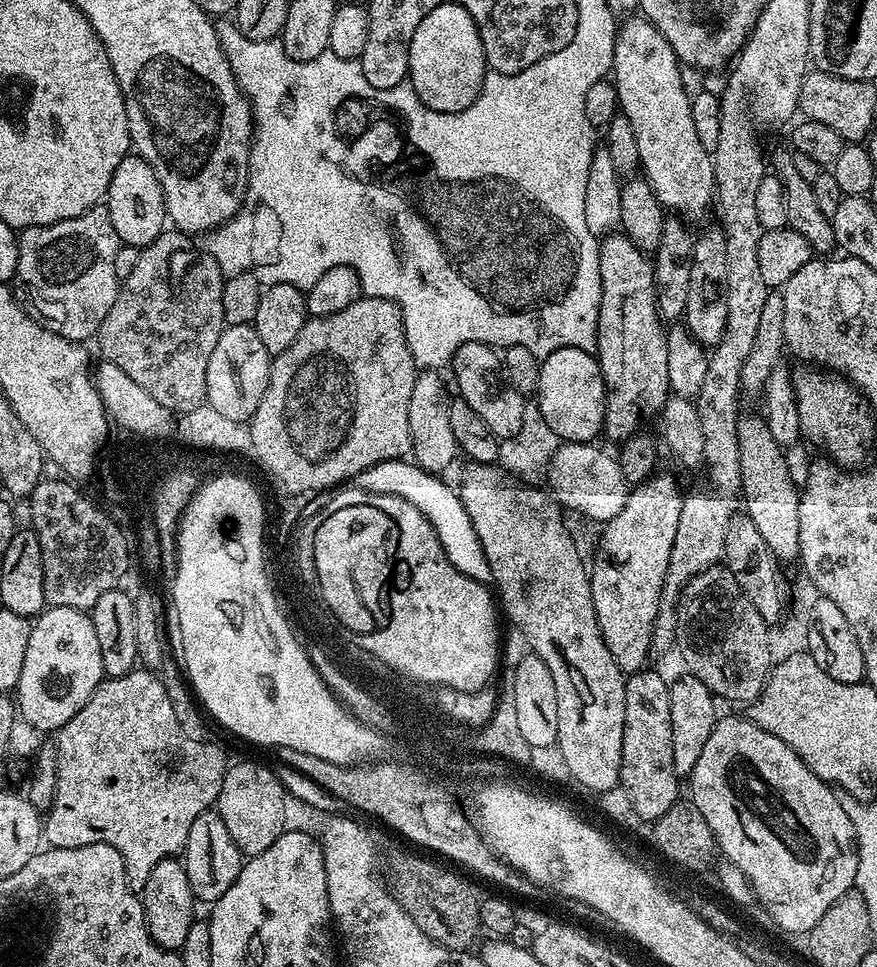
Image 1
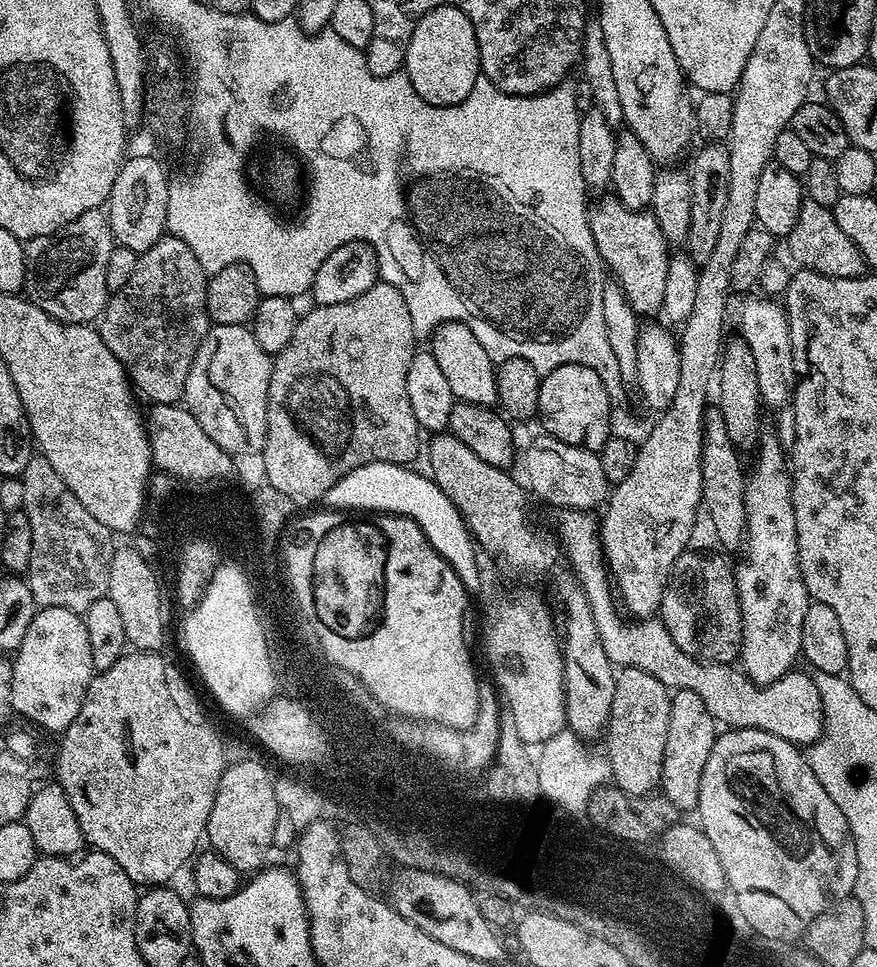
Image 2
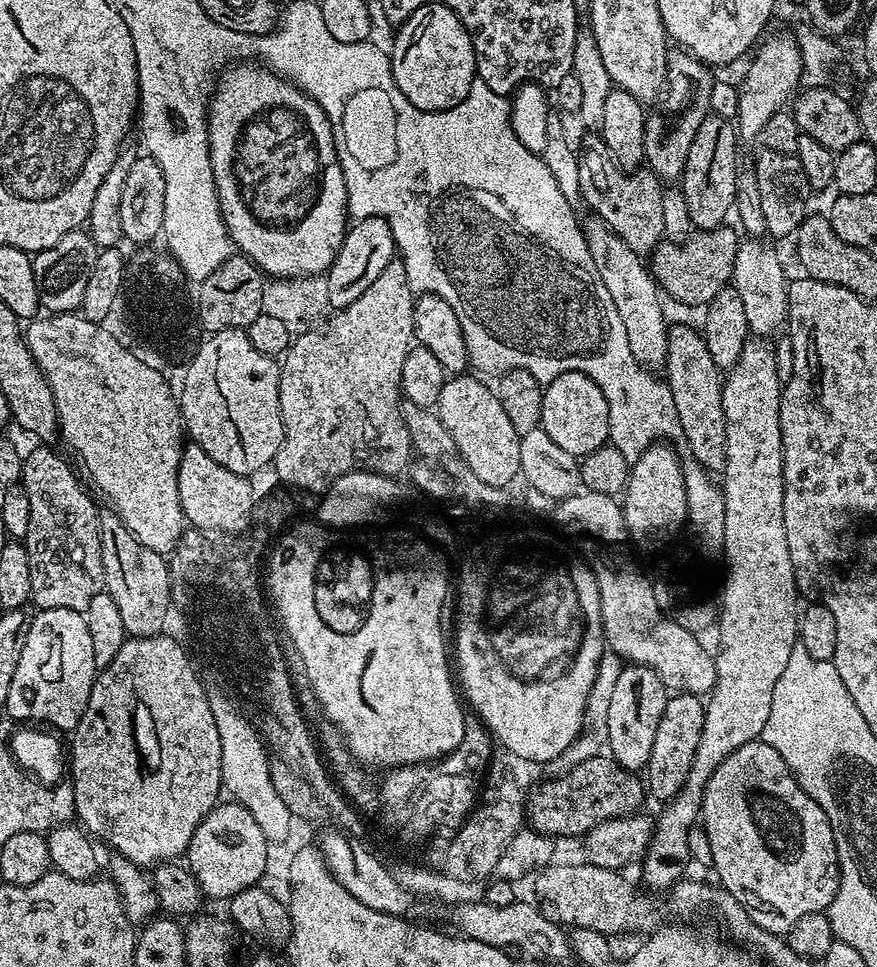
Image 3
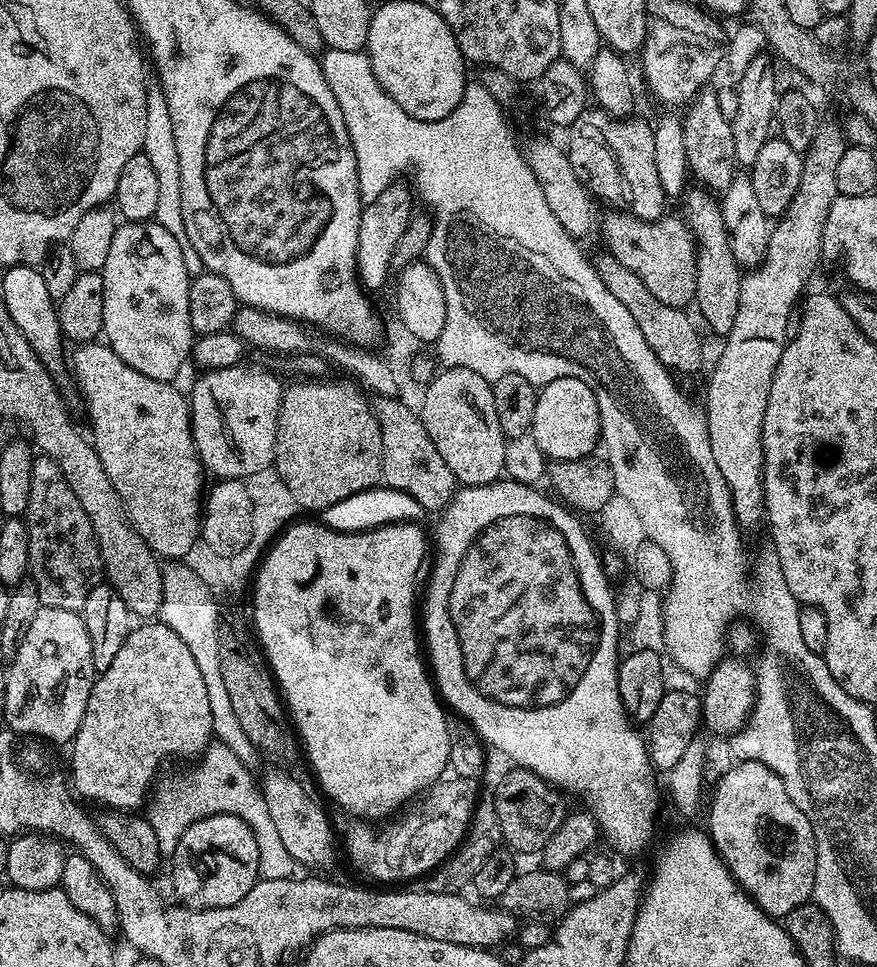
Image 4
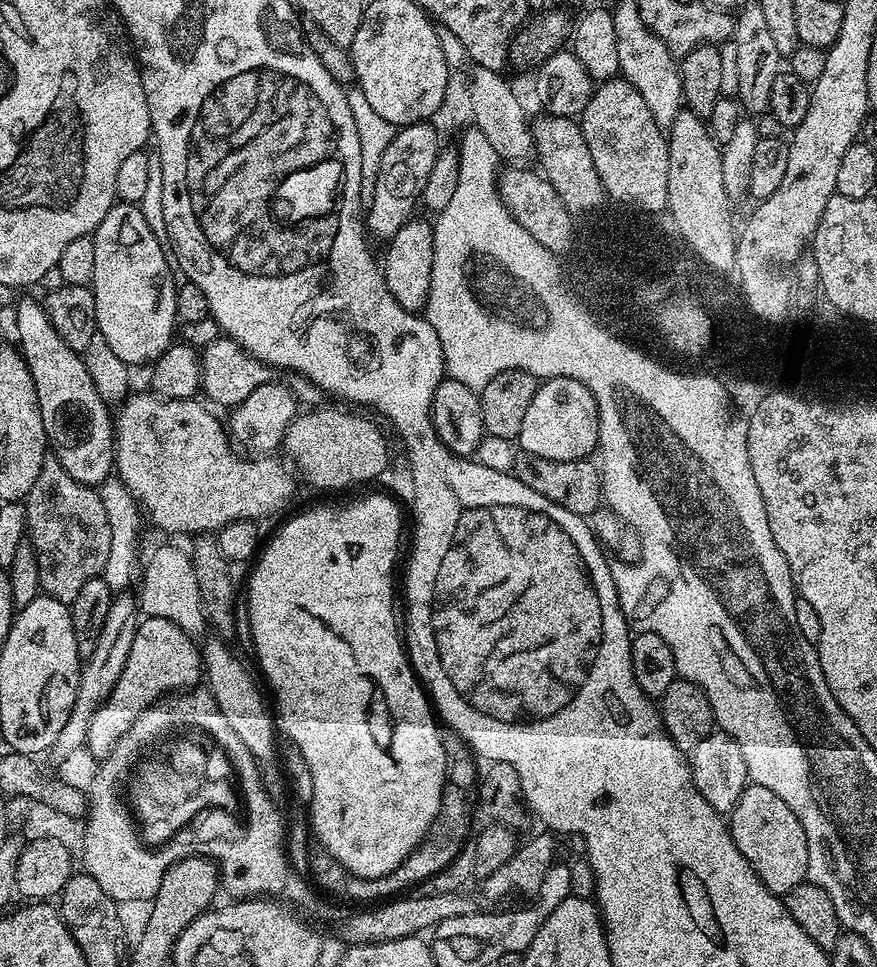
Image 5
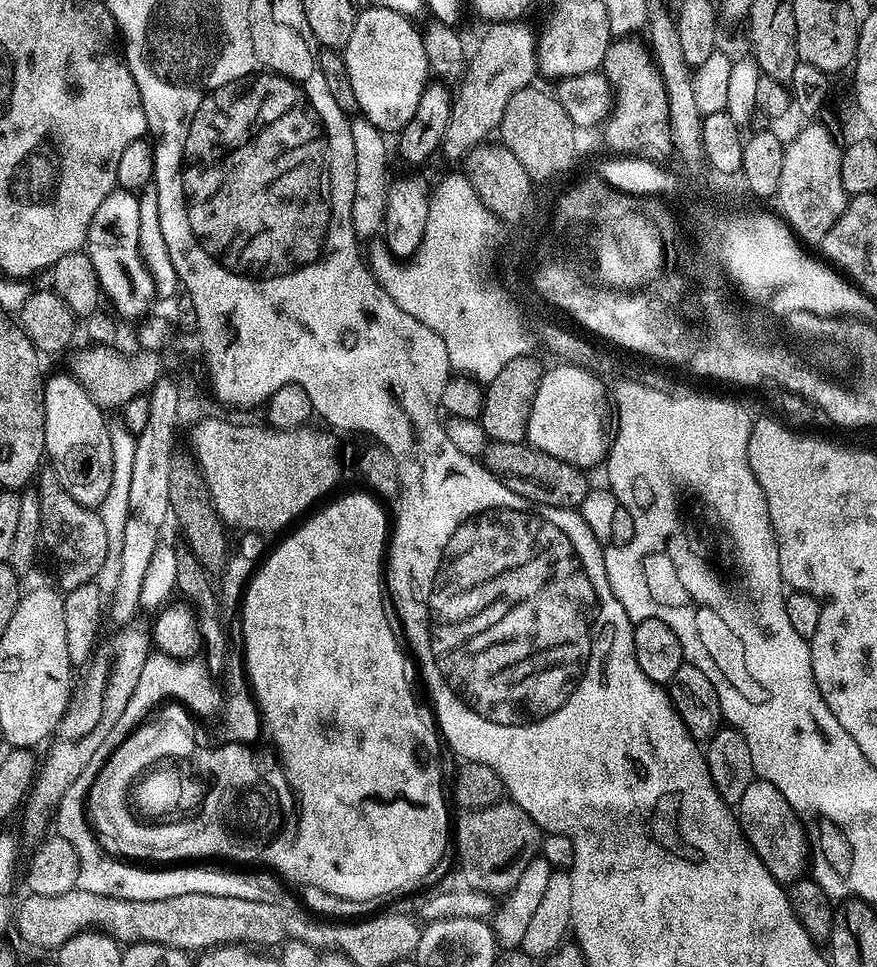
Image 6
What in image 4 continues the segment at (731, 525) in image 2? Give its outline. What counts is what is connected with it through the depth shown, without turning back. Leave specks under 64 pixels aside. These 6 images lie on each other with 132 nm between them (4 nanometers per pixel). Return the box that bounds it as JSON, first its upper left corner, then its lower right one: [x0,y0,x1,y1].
[594,252,704,376]

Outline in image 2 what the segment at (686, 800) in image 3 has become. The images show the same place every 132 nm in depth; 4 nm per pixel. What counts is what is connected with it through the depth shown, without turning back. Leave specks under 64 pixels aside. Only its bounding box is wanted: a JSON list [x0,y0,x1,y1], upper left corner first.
[734,430,810,684]

